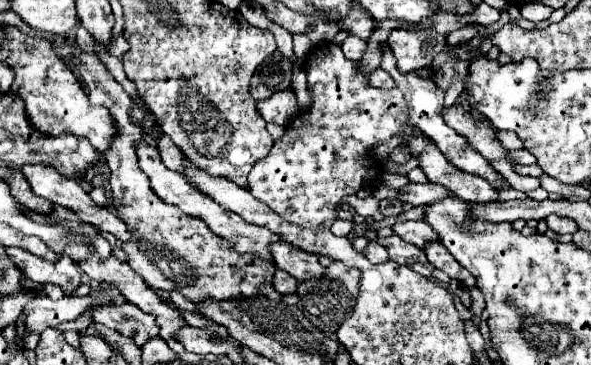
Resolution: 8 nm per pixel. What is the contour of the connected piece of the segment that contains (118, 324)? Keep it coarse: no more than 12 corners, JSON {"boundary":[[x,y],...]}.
{"boundary":[[128,301],[92,311],[102,323],[142,347],[160,331],[152,315]]}

